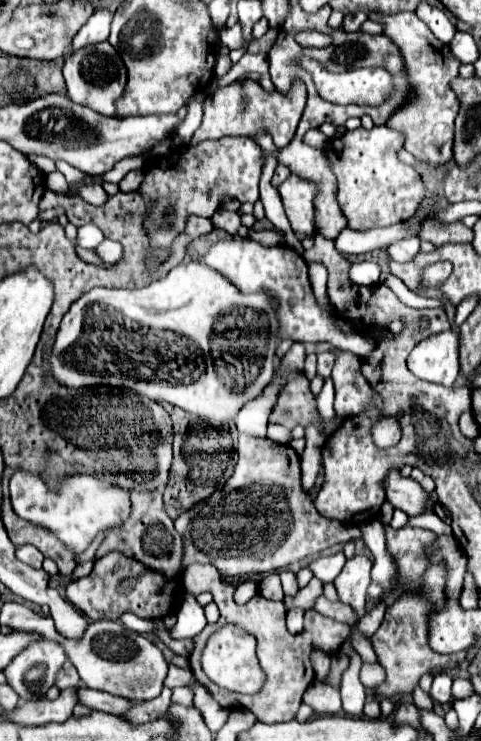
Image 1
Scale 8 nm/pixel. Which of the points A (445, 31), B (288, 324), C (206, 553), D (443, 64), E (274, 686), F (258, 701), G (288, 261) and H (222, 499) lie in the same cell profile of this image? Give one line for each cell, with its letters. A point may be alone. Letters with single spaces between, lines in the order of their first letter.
A
B G
C H
D
E F

